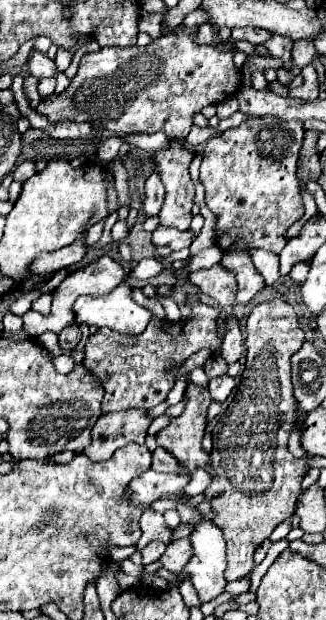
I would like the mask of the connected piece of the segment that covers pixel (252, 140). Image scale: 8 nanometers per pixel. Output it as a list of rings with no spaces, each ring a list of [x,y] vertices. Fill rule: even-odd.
[[[245,119],[239,127],[227,129],[207,141],[203,149],[205,157],[201,163],[201,181],[205,185],[205,203],[217,215],[215,241],[223,251],[267,249],[281,253],[287,245],[285,231],[303,217],[299,183],[295,177],[303,133],[303,125],[295,121],[279,123],[277,119]]]

